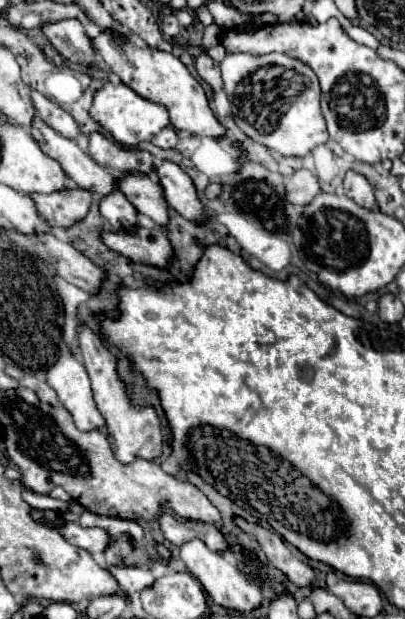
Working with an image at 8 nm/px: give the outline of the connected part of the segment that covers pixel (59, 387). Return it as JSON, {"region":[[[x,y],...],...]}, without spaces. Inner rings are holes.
{"region":[[[61,355],[47,369],[47,383],[55,389],[59,401],[71,413],[77,429],[91,431],[105,425],[105,419],[101,419],[101,413],[93,401],[89,375],[75,355]]]}

